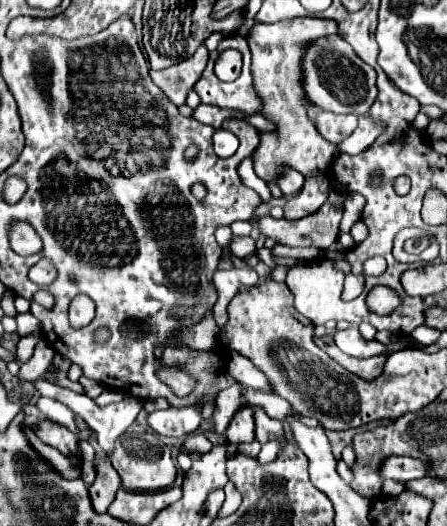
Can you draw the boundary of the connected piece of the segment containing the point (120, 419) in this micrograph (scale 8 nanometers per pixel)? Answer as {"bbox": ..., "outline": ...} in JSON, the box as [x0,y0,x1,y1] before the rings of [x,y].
{"bbox":[33,381,143,453],"outline":[[[35,381],[33,385],[35,385],[35,389],[37,389],[41,395],[61,401],[61,403],[67,405],[73,413],[77,413],[79,417],[83,417],[83,419],[89,423],[89,427],[97,433],[97,441],[99,441],[99,445],[101,445],[101,449],[103,449],[105,453],[111,451],[115,439],[127,431],[127,427],[135,421],[137,413],[139,413],[141,407],[143,407],[143,405],[141,405],[139,401],[135,401],[135,399],[125,399],[125,401],[121,401],[121,403],[109,403],[109,405],[105,405],[105,407],[99,407],[91,397],[87,397],[87,395],[79,395],[79,393],[73,393],[73,391],[65,389],[65,387],[53,385],[53,383],[49,383],[49,381]]]}

